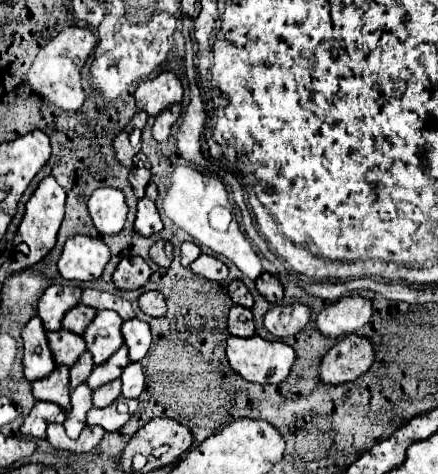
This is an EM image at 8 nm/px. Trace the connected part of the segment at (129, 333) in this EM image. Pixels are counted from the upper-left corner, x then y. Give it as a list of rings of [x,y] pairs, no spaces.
[[[133,318],[133,320],[123,322],[121,334],[123,334],[123,344],[129,350],[129,360],[131,362],[139,362],[147,354],[149,344],[151,344],[151,330],[149,330],[149,326],[145,322]]]

